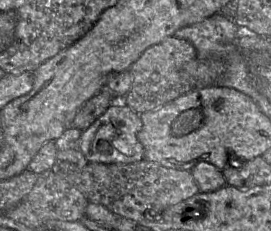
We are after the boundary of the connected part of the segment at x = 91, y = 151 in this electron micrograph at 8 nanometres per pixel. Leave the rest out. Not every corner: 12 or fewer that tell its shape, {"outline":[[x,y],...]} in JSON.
{"outline":[[115,97],[82,131],[88,162],[138,162],[140,115]]}

